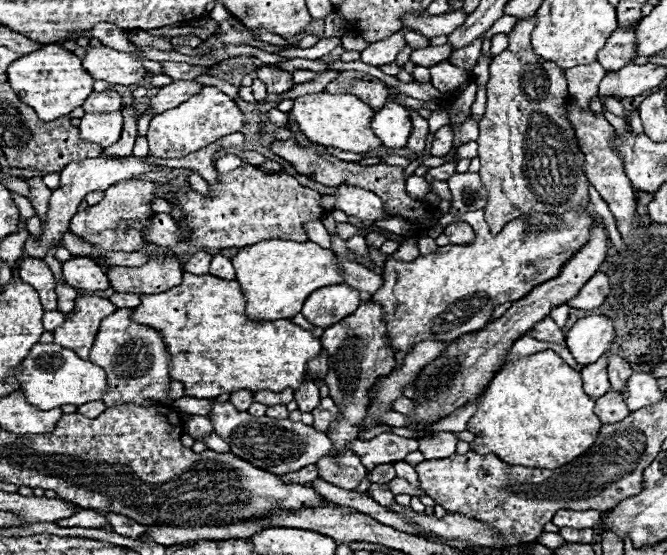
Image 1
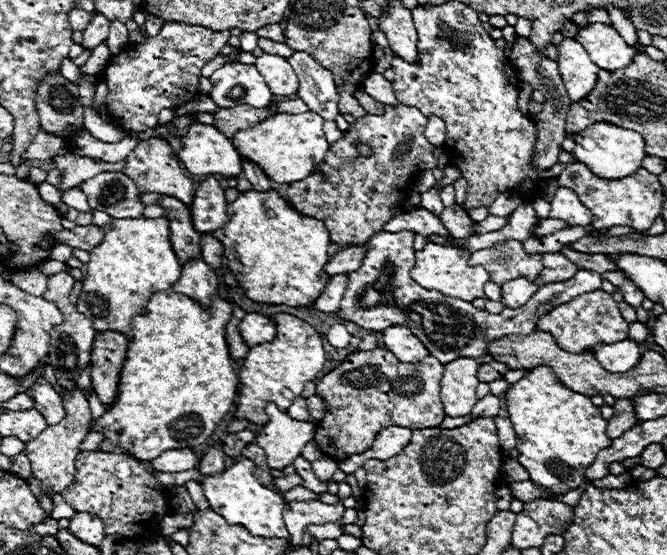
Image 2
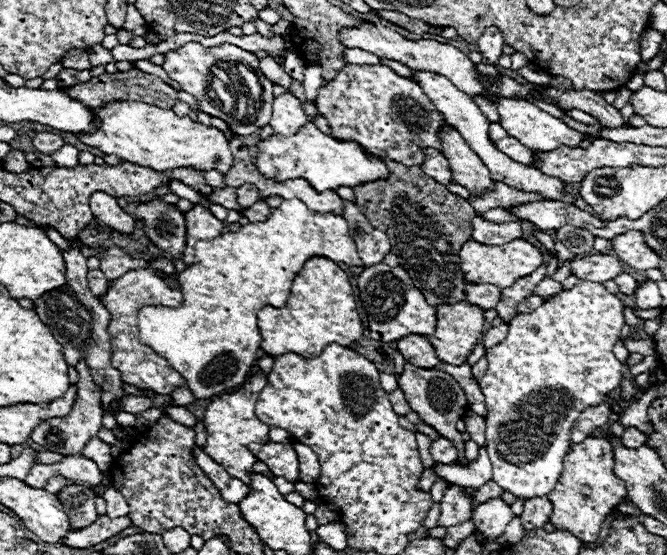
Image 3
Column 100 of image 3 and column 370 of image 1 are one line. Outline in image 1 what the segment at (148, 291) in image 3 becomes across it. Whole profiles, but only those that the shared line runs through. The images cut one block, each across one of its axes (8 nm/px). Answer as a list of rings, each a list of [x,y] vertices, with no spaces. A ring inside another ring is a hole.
[[[484,210],[458,215],[448,213],[440,218],[439,224],[446,227],[456,220],[462,220],[472,226],[472,230],[476,232],[474,242],[446,244],[428,256],[418,256],[414,262],[388,258],[384,264],[382,288],[378,288],[378,292],[372,294],[370,302],[380,304],[384,310],[382,320],[386,322],[386,336],[394,352],[408,354],[418,342],[424,340],[450,342],[462,334],[486,328],[486,324],[492,320],[492,312],[496,306],[504,302],[516,302],[524,298],[528,292],[532,292],[536,286],[556,278],[562,266],[566,264],[566,260],[570,260],[590,240],[590,230],[594,226],[594,216],[586,210],[570,210],[562,216],[530,212],[528,216],[522,216],[518,220],[512,220],[512,224],[506,224],[504,230],[498,232],[496,236],[492,236],[490,232]]]

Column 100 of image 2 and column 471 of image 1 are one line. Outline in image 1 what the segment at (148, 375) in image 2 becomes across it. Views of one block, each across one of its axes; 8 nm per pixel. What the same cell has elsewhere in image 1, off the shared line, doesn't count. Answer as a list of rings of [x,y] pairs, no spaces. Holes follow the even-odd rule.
[[[542,350],[532,356],[516,358],[496,372],[492,382],[486,386],[474,416],[468,420],[466,430],[474,434],[470,450],[476,454],[496,454],[504,462],[518,466],[560,468],[590,448],[600,426],[602,422],[594,416],[594,400],[590,400],[582,390],[580,372],[572,370],[554,350]]]

